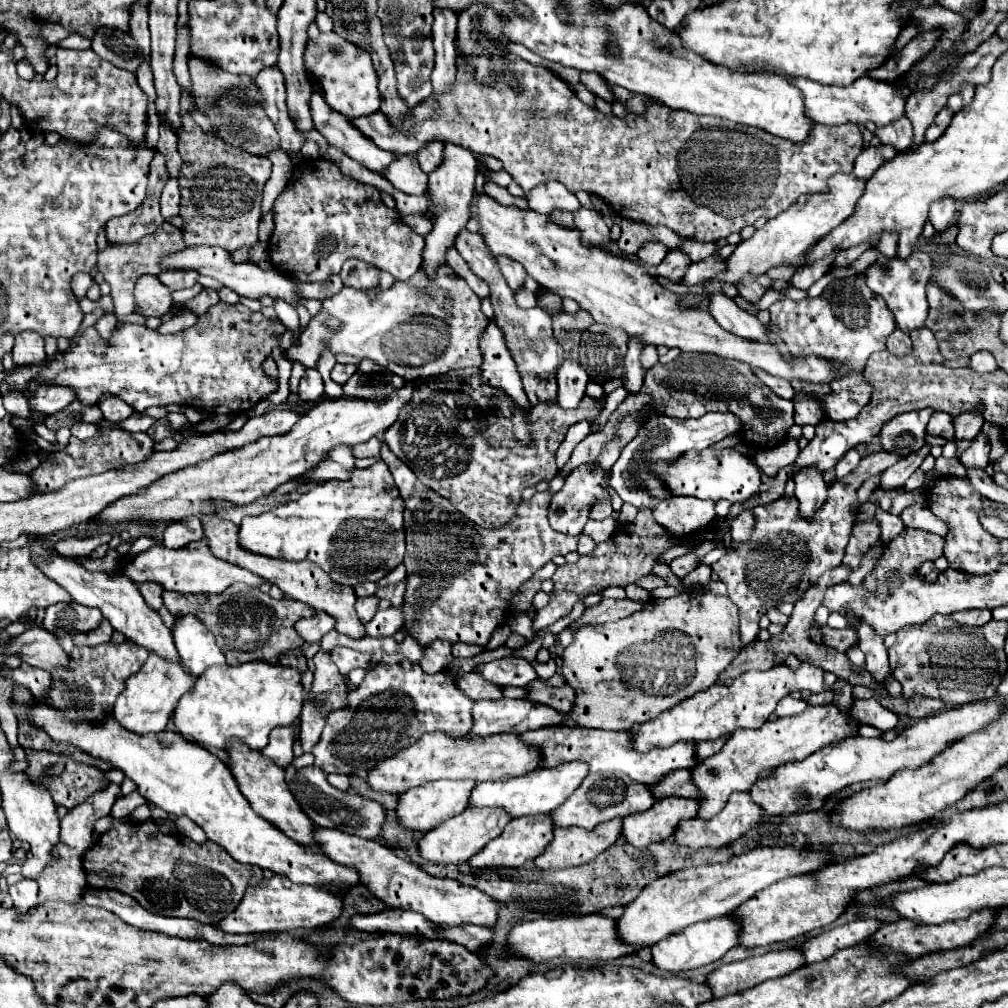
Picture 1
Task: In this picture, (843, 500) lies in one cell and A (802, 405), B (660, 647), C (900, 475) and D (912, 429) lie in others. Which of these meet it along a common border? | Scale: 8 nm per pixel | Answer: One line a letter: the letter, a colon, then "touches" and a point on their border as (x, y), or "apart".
A: apart
B: touches (738, 617)
C: touches (891, 466)
D: touches (891, 452)

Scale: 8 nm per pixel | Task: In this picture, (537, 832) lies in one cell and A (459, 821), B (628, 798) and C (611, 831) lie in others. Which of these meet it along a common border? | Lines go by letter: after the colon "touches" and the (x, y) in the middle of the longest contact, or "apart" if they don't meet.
A: touches (491, 840)
B: touches (552, 820)
C: touches (545, 847)

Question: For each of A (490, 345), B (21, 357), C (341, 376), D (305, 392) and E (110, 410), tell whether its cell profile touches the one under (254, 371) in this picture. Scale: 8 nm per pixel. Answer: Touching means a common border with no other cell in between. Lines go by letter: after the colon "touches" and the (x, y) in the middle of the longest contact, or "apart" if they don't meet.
A: apart
B: touches (31, 364)
C: apart
D: apart
E: touches (119, 398)

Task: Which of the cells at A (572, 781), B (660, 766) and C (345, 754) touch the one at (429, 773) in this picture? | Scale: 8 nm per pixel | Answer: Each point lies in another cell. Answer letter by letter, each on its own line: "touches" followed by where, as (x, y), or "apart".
A: touches (509, 777)
B: touches (533, 746)
C: touches (415, 742)

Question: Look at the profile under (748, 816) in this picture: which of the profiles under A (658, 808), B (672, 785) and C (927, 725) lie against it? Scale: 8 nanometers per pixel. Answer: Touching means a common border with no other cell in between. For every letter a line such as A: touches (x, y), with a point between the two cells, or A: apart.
A: touches (679, 823)
B: apart
C: touches (756, 802)

